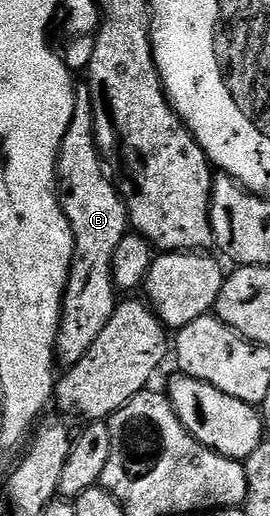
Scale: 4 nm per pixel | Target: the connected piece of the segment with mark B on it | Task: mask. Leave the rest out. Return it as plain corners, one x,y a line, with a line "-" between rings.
78,87
76,94
73,117
57,151
57,200
61,203
73,235
73,261
61,299
61,329
57,331
55,353
56,359
60,363
62,360
65,366
77,364
79,358
91,350
95,338
99,338
103,326
111,322
111,314
115,314
119,293
113,286
113,255
119,242
123,242
130,231
125,201
121,199
114,181
107,175
97,150
89,89

